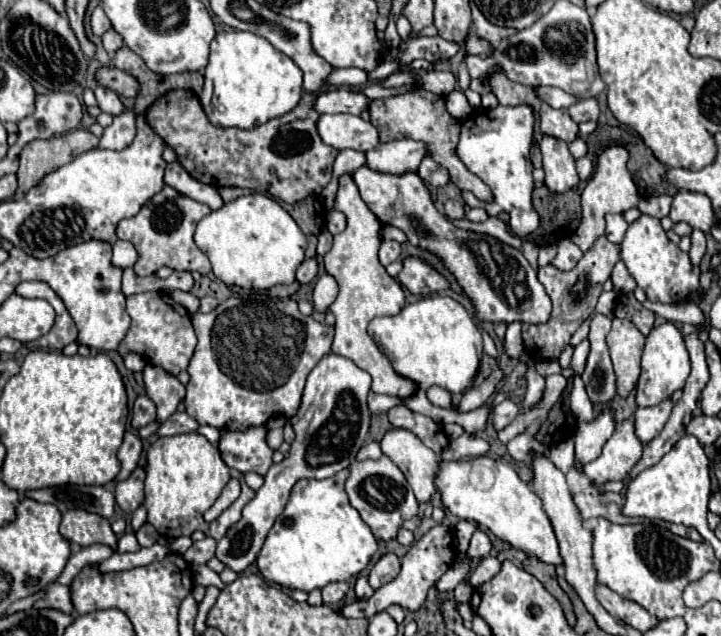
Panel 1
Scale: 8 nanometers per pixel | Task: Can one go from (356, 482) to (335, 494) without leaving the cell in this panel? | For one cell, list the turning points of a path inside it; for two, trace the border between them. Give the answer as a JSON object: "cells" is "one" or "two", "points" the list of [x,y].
{"cells":"two","points":[[348,468],[350,473],[345,481],[345,491],[347,492],[349,503],[351,507],[354,507],[359,512],[361,519],[367,523],[374,535]]}

